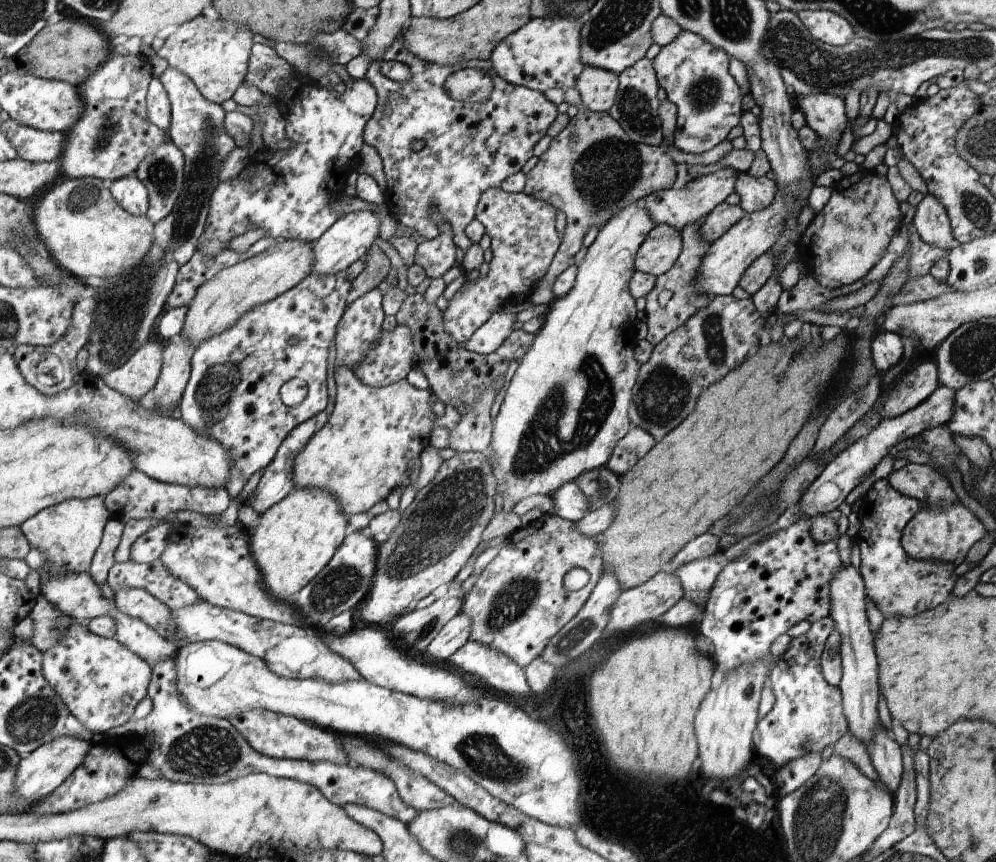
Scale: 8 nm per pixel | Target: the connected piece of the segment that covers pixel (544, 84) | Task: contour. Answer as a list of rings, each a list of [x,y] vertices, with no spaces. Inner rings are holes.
[[[533,18],[528,25],[504,38],[496,46],[490,61],[492,68],[506,82],[539,91],[576,87],[586,69],[582,60],[582,29],[584,19]]]

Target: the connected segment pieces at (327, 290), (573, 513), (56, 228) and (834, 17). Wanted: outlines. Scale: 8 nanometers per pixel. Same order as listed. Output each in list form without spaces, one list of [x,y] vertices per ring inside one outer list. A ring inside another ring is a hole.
[[[347,270],[334,276],[311,273],[287,293],[274,298],[272,302],[256,306],[251,313],[244,314],[230,330],[216,334],[196,348],[191,381],[178,405],[177,414],[184,423],[202,428],[207,438],[219,442],[230,454],[232,467],[225,489],[232,499],[240,494],[252,474],[271,465],[292,429],[324,412],[328,402],[326,378],[331,378],[328,375],[328,348],[330,340],[338,333],[339,322],[343,320],[352,282]],[[291,338],[297,340],[296,344],[290,344]],[[293,378],[304,380],[309,385],[309,391],[301,403],[289,407],[281,402],[280,389]]]
[[[575,481],[563,484],[551,496],[555,504],[555,513],[563,519],[576,523],[589,512],[588,499]]]
[[[89,177],[59,178],[44,191],[38,206],[34,209],[33,222],[36,236],[40,239],[45,253],[68,275],[78,280],[96,276],[106,279],[116,279],[118,274],[140,265],[143,259],[151,253],[155,245],[155,224],[147,215],[135,216],[129,214],[118,200],[111,195],[109,184]]]
[[[825,9],[798,12],[800,21],[813,38],[837,46],[846,45],[857,37],[854,28],[845,17]]]

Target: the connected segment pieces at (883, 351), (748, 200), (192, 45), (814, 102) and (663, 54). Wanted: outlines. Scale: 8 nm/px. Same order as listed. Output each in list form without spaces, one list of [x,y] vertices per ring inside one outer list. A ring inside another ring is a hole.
[[[879,330],[873,339],[871,350],[874,366],[883,374],[903,360],[903,338],[898,334]]]
[[[747,172],[739,173],[734,184],[741,199],[739,205],[745,213],[768,209],[778,192],[777,184],[772,180],[766,177],[752,178]]]
[[[200,16],[200,18],[194,18],[194,20],[181,25],[174,34],[166,39],[164,46],[156,54],[166,60],[171,68],[180,70],[184,75],[187,75],[208,102],[216,102],[216,104],[222,105],[225,101],[233,99],[236,90],[247,78],[252,46],[254,45],[254,34],[252,28],[246,26],[244,22],[228,21],[221,18],[212,20],[206,16]]]
[[[810,94],[797,97],[798,109],[805,115],[806,125],[824,141],[836,143],[847,126],[845,100],[832,94]]]
[[[683,30],[683,32],[668,45],[662,46],[652,64],[656,72],[659,86],[666,92],[667,100],[678,109],[678,122],[674,132],[675,146],[680,151],[690,154],[704,154],[715,148],[728,138],[734,126],[739,124],[742,111],[742,92],[736,80],[729,72],[731,59],[720,48],[716,48],[704,40],[702,36]]]

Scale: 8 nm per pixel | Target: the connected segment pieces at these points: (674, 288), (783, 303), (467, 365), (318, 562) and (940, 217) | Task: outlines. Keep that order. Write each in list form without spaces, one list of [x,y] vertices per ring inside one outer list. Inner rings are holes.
[[[700,218],[694,224],[684,226],[684,230],[680,232],[683,241],[680,256],[678,256],[676,263],[668,272],[656,277],[654,288],[646,296],[646,309],[642,317],[649,324],[646,339],[655,346],[664,340],[668,334],[671,334],[672,331],[683,326],[684,322],[687,322],[692,314],[708,306],[715,298],[715,296],[708,296],[708,294],[698,294],[692,288],[692,280],[696,278],[700,264],[704,260],[704,254],[708,254],[708,248],[711,246],[710,242],[702,240],[702,236],[700,236],[700,224],[704,220],[705,218]]]
[[[810,274],[799,278],[792,288],[782,290],[780,299],[775,309],[782,315],[795,312],[797,310],[810,310],[820,307],[831,299],[854,293],[864,286],[863,280],[858,280],[851,285],[842,288],[825,288],[818,284],[818,280]]]
[[[422,294],[408,296],[402,307],[393,318],[396,324],[404,325],[412,331],[413,367],[429,374],[429,389],[442,400],[445,405],[451,404],[459,412],[466,413],[475,405],[476,399],[484,388],[492,387],[496,380],[506,376],[510,362],[522,361],[530,346],[534,343],[535,335],[516,328],[502,342],[502,346],[488,355],[480,355],[460,348],[454,338],[444,330],[443,312],[434,304],[428,304]]]
[[[295,487],[283,501],[262,514],[260,524],[252,531],[251,554],[259,564],[259,570],[263,574],[263,585],[267,591],[282,602],[293,602],[296,594],[330,564],[331,558],[343,544],[342,540],[346,540],[346,524],[349,524],[348,518],[339,499],[331,491],[316,487]]]
[[[926,194],[916,207],[913,226],[924,243],[949,251],[958,244],[952,234],[950,218],[940,200],[933,194]]]

